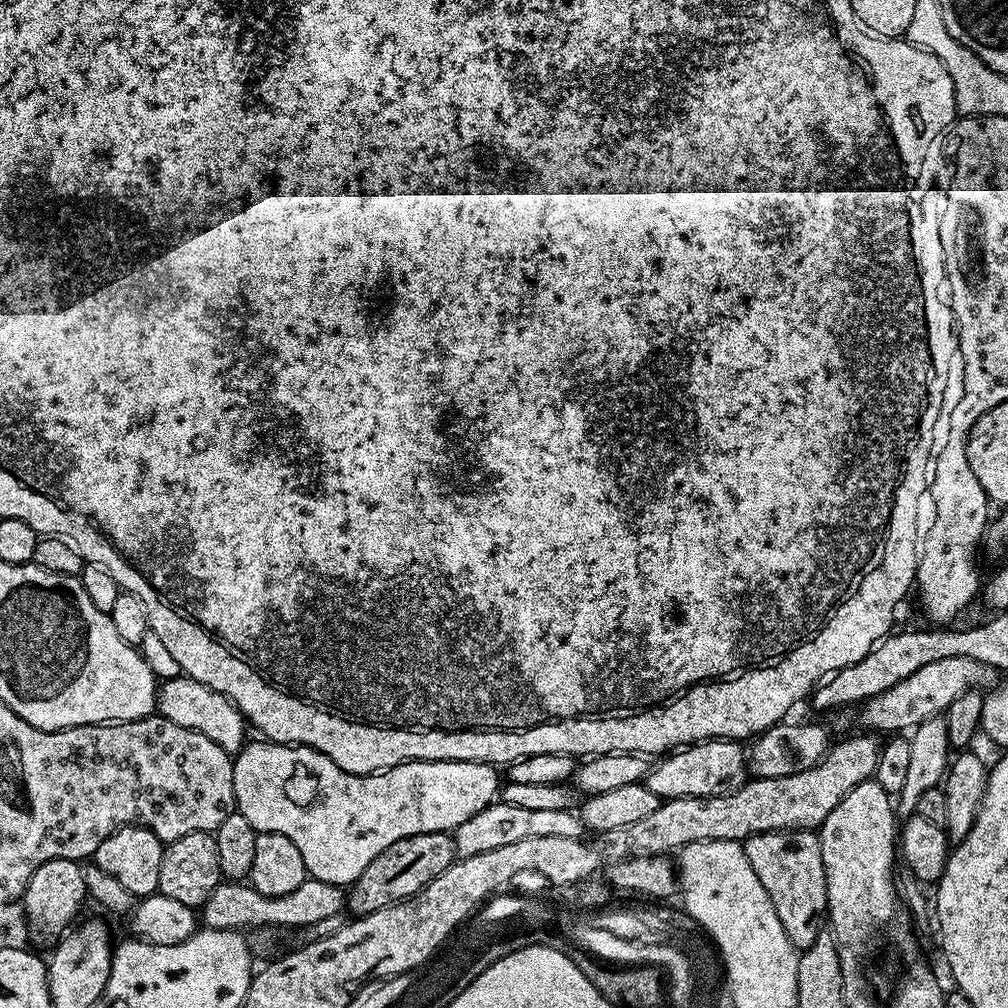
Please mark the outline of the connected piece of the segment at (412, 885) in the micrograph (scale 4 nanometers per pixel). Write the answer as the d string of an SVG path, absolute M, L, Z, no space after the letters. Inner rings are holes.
M446 832L414 834L386 846L346 892L346 908L353 917L363 918L374 910L389 908L399 900L406 900L418 895L428 883L434 882L443 871L457 859L456 847L451 835Z

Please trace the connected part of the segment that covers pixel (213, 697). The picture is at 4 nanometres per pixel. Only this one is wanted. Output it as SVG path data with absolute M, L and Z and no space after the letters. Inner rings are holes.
M181 674L163 681L156 693L156 707L159 715L165 716L170 722L206 734L206 738L218 742L222 750L230 754L239 752L246 743L244 715L222 694L218 694L218 690L210 690L194 678Z

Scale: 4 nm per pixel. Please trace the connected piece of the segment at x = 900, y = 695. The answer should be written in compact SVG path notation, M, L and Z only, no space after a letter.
M951 656L938 658L938 662L929 662L922 670L914 670L910 678L902 678L898 686L890 686L882 694L865 700L859 709L860 720L865 729L873 733L900 734L905 730L917 728L931 716L939 716L954 702L954 698L962 698L962 694L979 689L990 675L989 669L969 656Z

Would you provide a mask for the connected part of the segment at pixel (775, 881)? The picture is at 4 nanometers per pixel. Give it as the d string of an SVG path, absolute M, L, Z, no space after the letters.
M812 830L760 832L749 836L743 845L750 866L754 866L754 874L758 874L758 882L766 886L766 894L770 894L774 902L786 938L790 938L797 950L809 948L814 938L820 936L828 911L819 835Z

